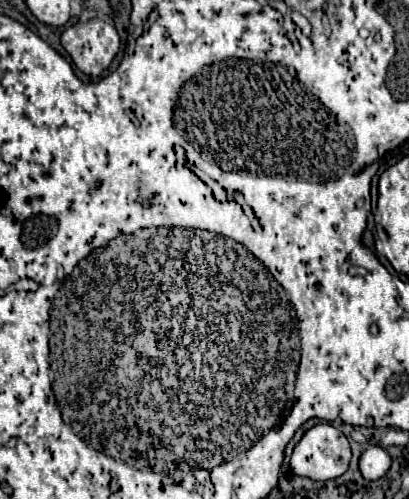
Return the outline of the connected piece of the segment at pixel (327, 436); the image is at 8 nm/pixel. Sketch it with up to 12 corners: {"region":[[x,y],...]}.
{"region":[[330,424],[310,428],[290,458],[314,480],[348,470],[350,444]]}

